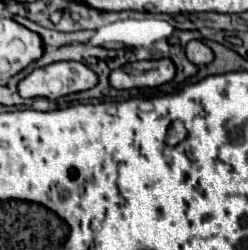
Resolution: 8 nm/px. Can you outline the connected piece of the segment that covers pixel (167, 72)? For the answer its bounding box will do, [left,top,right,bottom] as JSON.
[109,59,175,89]

